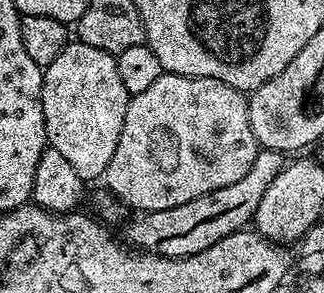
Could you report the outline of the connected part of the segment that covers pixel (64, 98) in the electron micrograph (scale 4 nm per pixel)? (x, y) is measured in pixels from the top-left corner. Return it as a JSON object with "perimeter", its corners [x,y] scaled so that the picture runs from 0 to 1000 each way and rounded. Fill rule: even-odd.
{"perimeter":[[[210,143],[201,171],[133,235],[127,362],[148,495],[216,553],[262,621],[302,601],[309,611],[327,590],[386,430],[395,338],[373,253],[361,253],[355,191],[299,171],[299,157]]]}

